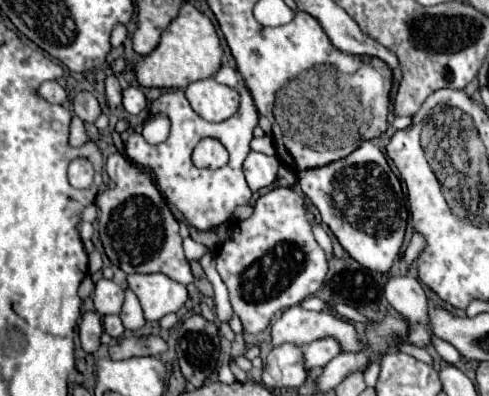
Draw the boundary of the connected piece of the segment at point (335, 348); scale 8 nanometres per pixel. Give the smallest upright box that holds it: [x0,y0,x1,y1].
[303,337,339,371]

